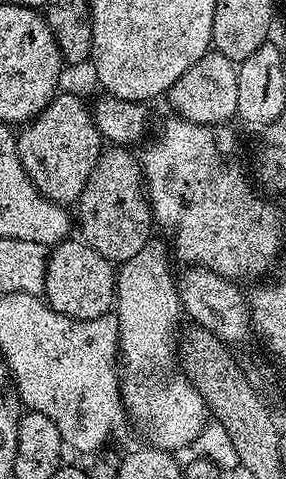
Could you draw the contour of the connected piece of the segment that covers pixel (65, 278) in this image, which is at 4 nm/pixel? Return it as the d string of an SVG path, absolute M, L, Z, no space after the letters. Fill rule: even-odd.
M65 239L48 254L45 287L42 297L50 308L76 320L98 319L111 314L116 299L117 270L94 247L82 239Z

